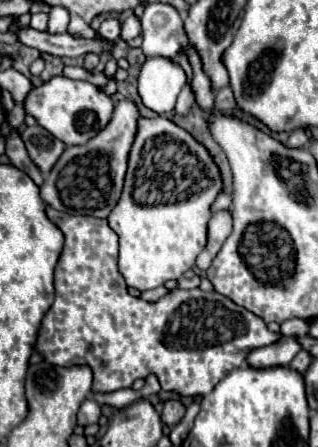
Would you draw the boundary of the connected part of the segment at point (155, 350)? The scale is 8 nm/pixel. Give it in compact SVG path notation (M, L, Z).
M51 206L45 208L45 214L63 232L65 246L55 266L55 302L43 316L35 350L49 364L65 368L77 364L89 366L93 370L93 392L131 388L135 380L155 374L161 382L161 388L167 392L189 398L207 396L217 386L217 380L229 372L229 368L239 368L245 362L253 348L263 348L265 344L273 344L273 340L277 340L279 332L267 330L267 324L261 318L237 306L219 292L177 288L157 302L143 302L141 298L131 296L123 276L117 270L117 234L113 228L109 228L105 218L73 216L67 212L57 212Z

